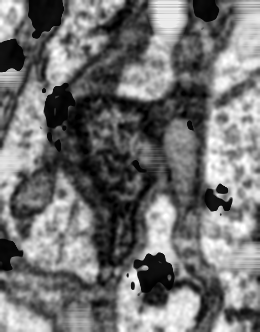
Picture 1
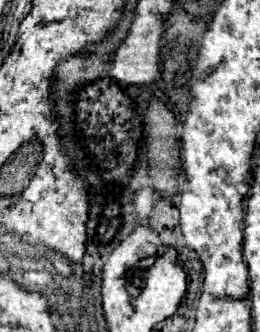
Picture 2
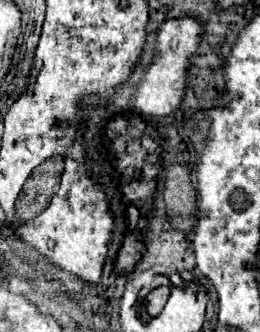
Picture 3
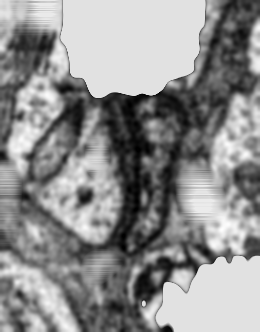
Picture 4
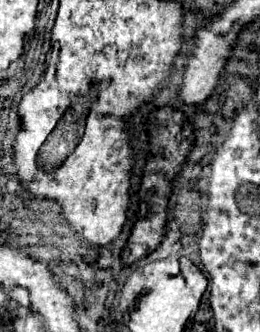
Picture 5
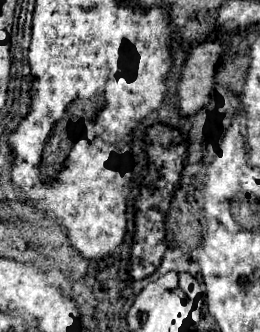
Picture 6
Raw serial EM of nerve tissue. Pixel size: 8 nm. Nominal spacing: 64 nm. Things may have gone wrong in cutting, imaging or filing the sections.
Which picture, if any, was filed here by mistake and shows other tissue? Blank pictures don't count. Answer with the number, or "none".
none

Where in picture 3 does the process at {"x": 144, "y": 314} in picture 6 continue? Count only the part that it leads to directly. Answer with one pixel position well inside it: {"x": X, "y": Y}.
{"x": 183, "y": 318}

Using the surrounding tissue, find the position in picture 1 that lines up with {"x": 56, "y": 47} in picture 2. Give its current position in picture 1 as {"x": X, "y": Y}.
{"x": 82, "y": 62}

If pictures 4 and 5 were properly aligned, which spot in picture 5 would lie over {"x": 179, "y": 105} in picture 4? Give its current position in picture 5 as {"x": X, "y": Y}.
{"x": 180, "y": 120}

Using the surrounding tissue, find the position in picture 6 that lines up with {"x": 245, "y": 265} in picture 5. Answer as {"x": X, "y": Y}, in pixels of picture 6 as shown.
{"x": 244, "y": 274}

